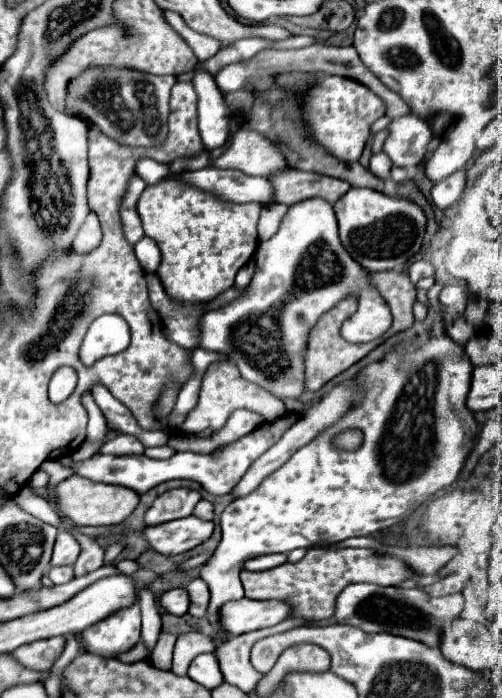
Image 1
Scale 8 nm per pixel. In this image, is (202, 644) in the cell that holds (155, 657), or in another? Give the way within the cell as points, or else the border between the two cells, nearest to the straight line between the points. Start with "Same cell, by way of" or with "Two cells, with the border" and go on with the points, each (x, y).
Two cells, with the border (170, 670), (173, 664), (173, 653), (177, 642), (177, 637)

